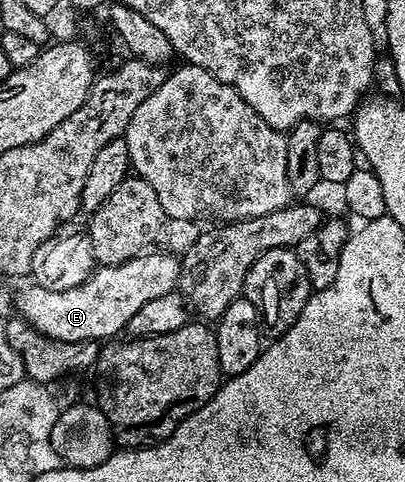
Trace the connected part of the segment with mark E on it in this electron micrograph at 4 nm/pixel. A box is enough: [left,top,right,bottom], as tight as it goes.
[16,253,181,344]

